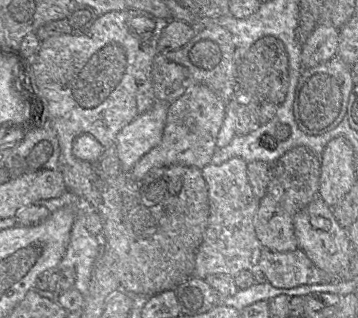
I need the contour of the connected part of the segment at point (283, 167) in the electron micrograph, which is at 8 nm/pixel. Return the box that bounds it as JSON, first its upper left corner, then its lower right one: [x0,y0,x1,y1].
[254,146,321,252]

